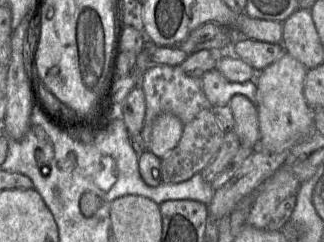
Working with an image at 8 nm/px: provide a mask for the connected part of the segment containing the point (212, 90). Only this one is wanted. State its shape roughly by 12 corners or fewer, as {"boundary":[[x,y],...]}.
{"boundary":[[213,69],[202,88],[213,107],[226,106],[234,95],[257,107],[255,79],[228,81]]}

